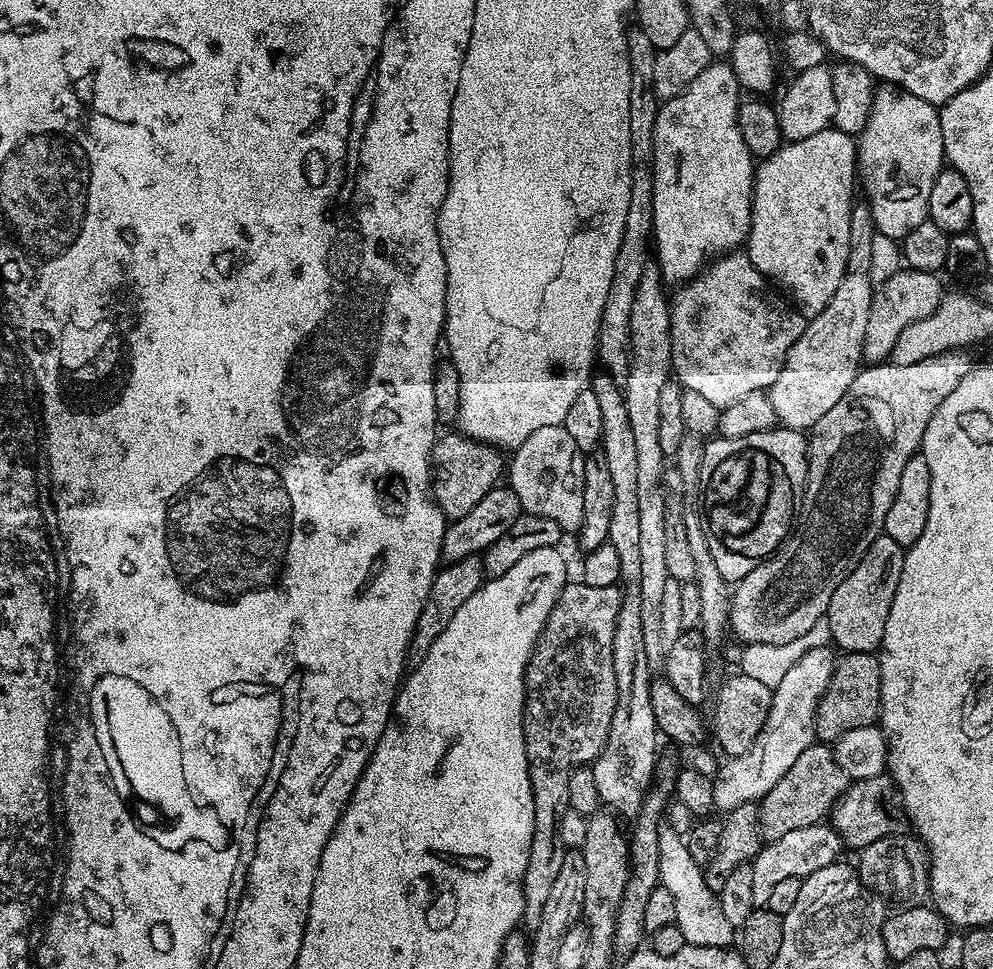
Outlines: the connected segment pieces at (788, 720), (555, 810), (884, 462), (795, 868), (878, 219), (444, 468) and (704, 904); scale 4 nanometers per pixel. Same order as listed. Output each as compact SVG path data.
M831 647L810 650L802 654L802 658L794 662L794 666L790 666L790 671L783 676L782 682L778 682L778 686L772 689L768 717L758 738L754 738L750 750L746 750L746 754L741 756L725 759L725 764L714 772L714 802L721 813L763 800L766 793L774 790L775 784L782 779L782 774L786 774L786 770L794 766L802 750L817 743L816 711L822 694L830 686L837 659L837 653Z
M583 582L565 584L562 594L558 594L558 602L554 602L554 608L546 618L546 626L524 671L524 737L534 794L534 838L530 842L530 858L524 875L522 924L528 930L538 926L542 910L546 902L550 902L550 889L562 871L566 849L560 841L558 824L568 803L567 783L573 769L591 765L600 757L610 734L610 718L614 718L614 706L618 702L618 686L614 678L614 630L623 601L624 593L617 586L586 586Z
M964 350L954 352L943 352L930 358L922 358L922 362L910 362L909 364L894 364L891 362L881 362L871 366L861 367L860 373L850 382L850 390L838 398L838 402L827 414L822 414L818 422L810 429L810 435L807 437L808 442L808 481L804 487L804 498L798 505L798 519L794 524L794 531L784 541L782 550L768 557L763 564L759 564L746 578L742 578L734 588L730 596L730 628L736 631L736 636L740 639L741 645L745 644L785 644L794 642L794 638L802 638L814 622L825 619L828 615L830 598L834 598L834 590L848 577L854 570L856 563L860 561L860 556L866 554L870 542L878 538L884 531L886 514L890 514L890 506L894 502L894 494L898 494L898 480L902 478L902 469L906 467L906 462L910 462L912 456L921 451L926 434L926 426L930 418L950 398L950 393L958 382L969 379L973 375L972 360L968 357L969 353Z
M821 822L814 826L802 826L802 830L790 830L790 834L782 834L782 838L767 841L760 852L751 861L754 883L753 909L765 907L770 898L770 890L774 890L777 882L786 878L803 878L814 874L814 870L822 870L822 866L830 866L841 859L842 841L836 829Z
M892 90L888 96L888 124L873 123L858 140L858 172L862 184L868 187L867 203L872 210L877 233L897 242L903 241L914 226L928 219L930 190L934 178L945 167L944 143L942 142L942 122L937 105L926 102L914 94L903 90Z
M456 430L449 436L441 435L437 439L432 451L432 463L438 466L432 482L432 495L436 505L444 511L449 521L466 518L466 514L470 514L470 510L474 510L474 506L478 506L478 502L482 502L482 498L486 498L486 494L490 494L490 490L501 483L506 472L506 460L500 456L503 456L501 449L493 448L490 444L482 444L479 440L469 440Z
M667 826L661 827L658 834L658 874L659 887L670 890L674 897L675 924L682 930L685 944L726 948L733 943L734 929L726 914L722 914L720 897L708 885L705 869L698 862L694 862L694 858L690 858L687 839Z

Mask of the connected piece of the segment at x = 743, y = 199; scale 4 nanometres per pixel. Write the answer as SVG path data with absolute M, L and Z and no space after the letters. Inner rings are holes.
M713 62L674 98L663 101L654 122L654 158L652 159L652 177L654 178L654 198L652 199L652 235L654 241L654 260L660 266L660 274L668 286L679 286L688 283L704 271L706 265L713 258L723 256L733 250L739 249L747 241L752 217L752 187L756 177L757 161L751 150L742 142L742 130L738 130L738 110L742 103L742 89L738 78L734 78L732 65L727 62Z

